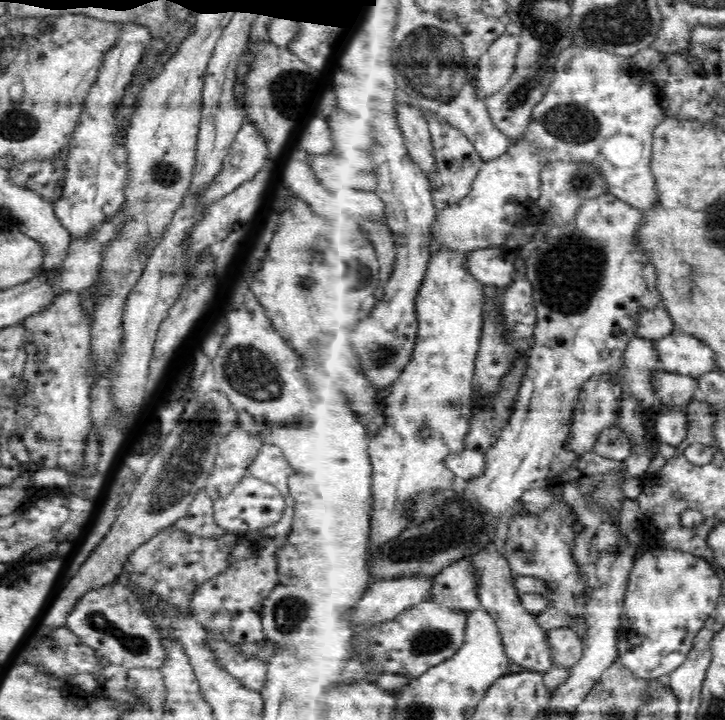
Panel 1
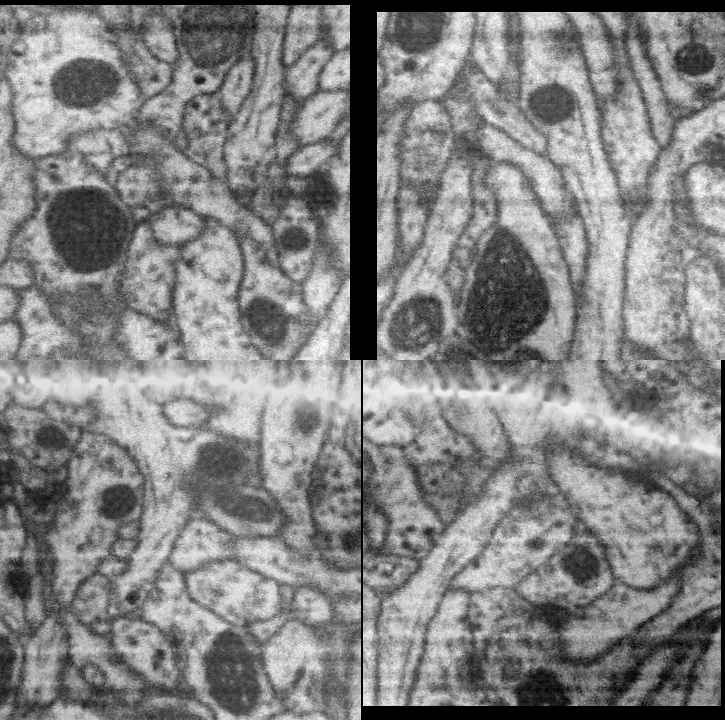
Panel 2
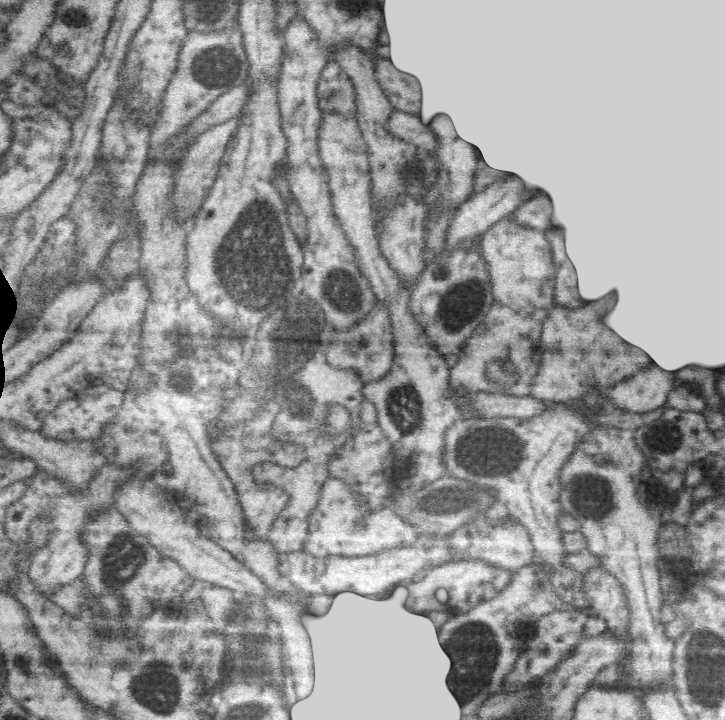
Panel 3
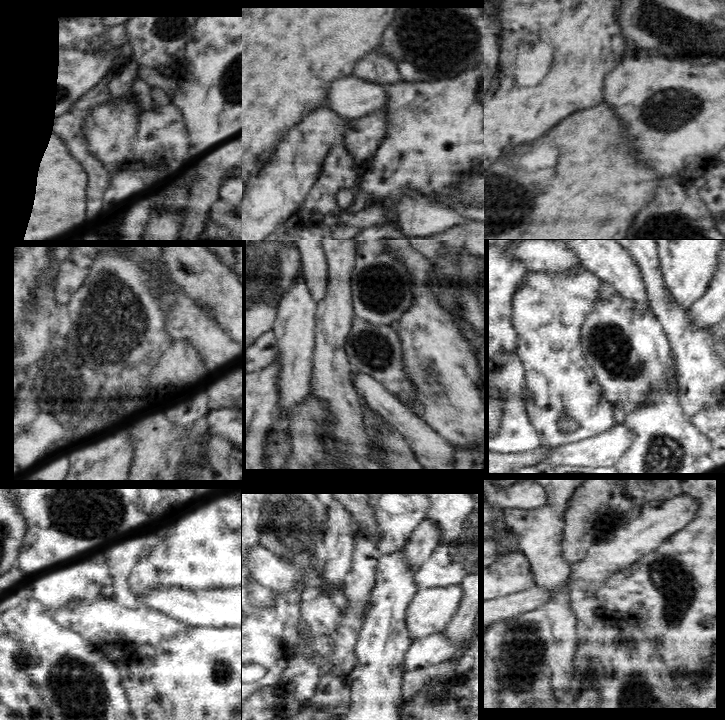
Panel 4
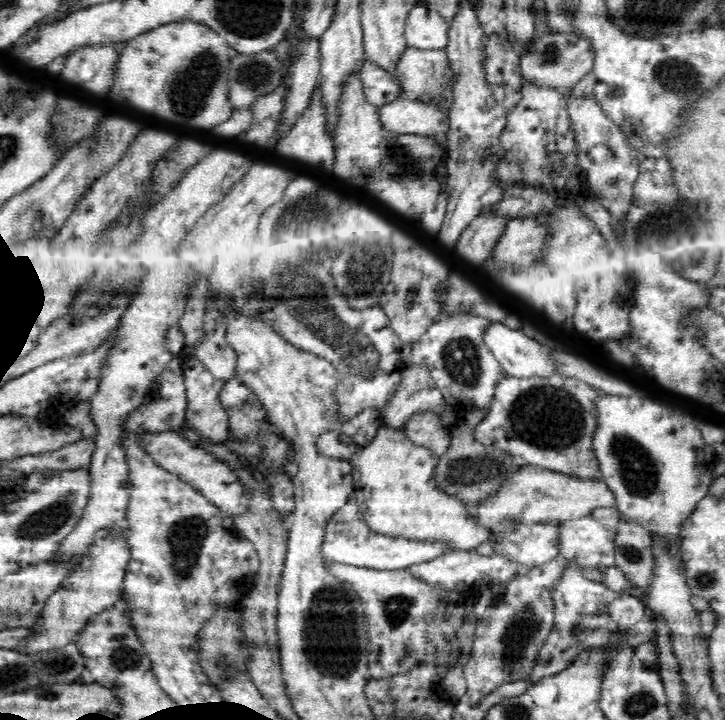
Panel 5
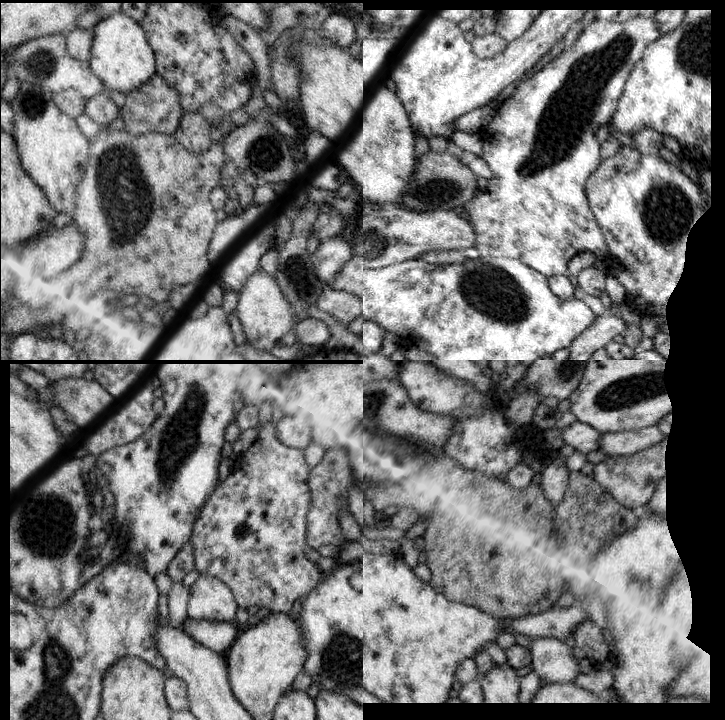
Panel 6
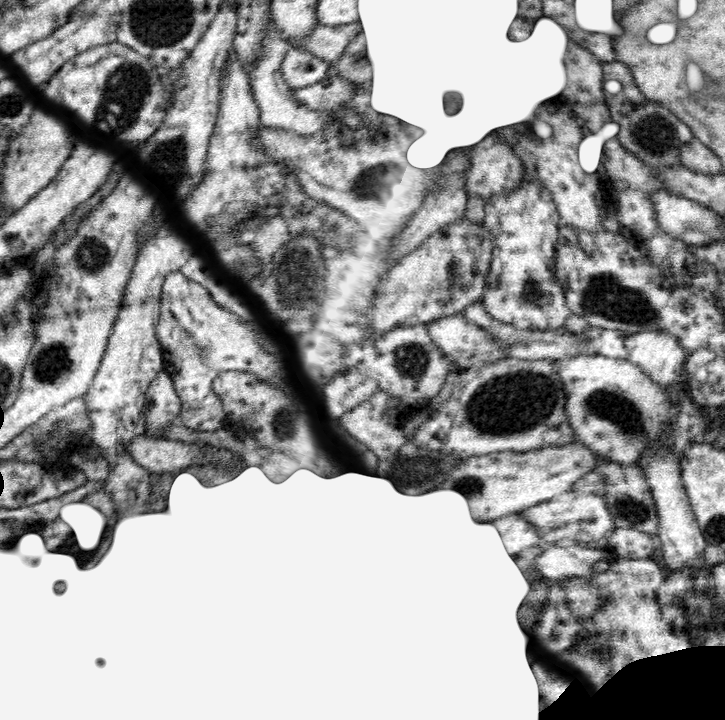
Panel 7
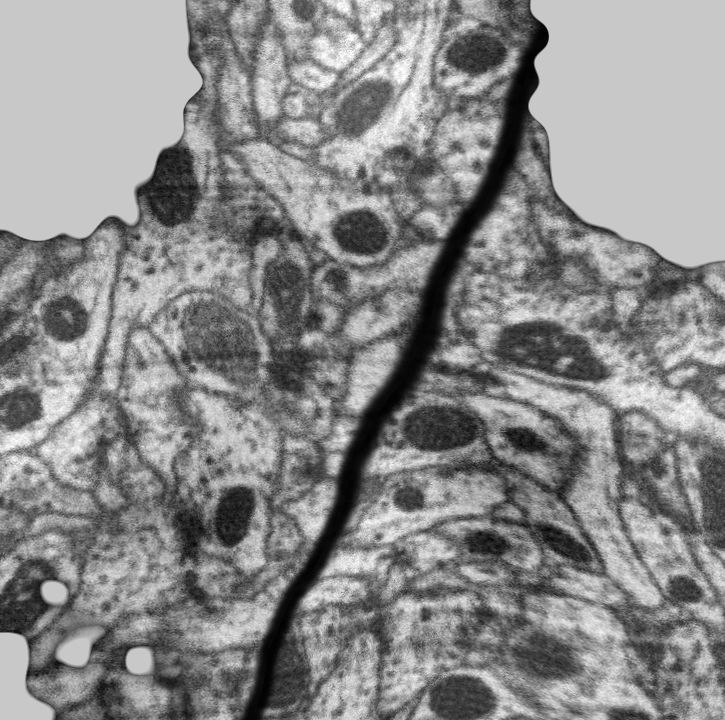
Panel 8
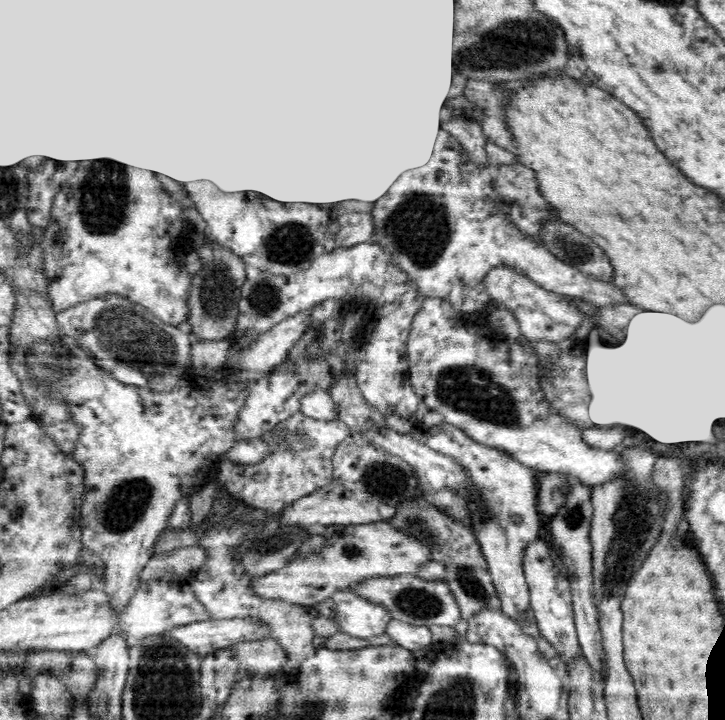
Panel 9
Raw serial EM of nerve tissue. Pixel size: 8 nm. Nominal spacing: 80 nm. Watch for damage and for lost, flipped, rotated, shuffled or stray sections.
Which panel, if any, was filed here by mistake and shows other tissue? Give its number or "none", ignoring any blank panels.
6

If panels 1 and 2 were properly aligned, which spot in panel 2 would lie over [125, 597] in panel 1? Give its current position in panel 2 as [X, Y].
[508, 516]

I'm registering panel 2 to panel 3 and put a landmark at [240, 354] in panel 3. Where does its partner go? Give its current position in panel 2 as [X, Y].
[496, 366]

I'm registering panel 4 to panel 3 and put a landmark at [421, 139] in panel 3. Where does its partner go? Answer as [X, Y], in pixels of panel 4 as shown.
[404, 668]

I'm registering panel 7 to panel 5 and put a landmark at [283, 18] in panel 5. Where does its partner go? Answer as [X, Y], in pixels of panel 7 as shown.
[195, 23]

